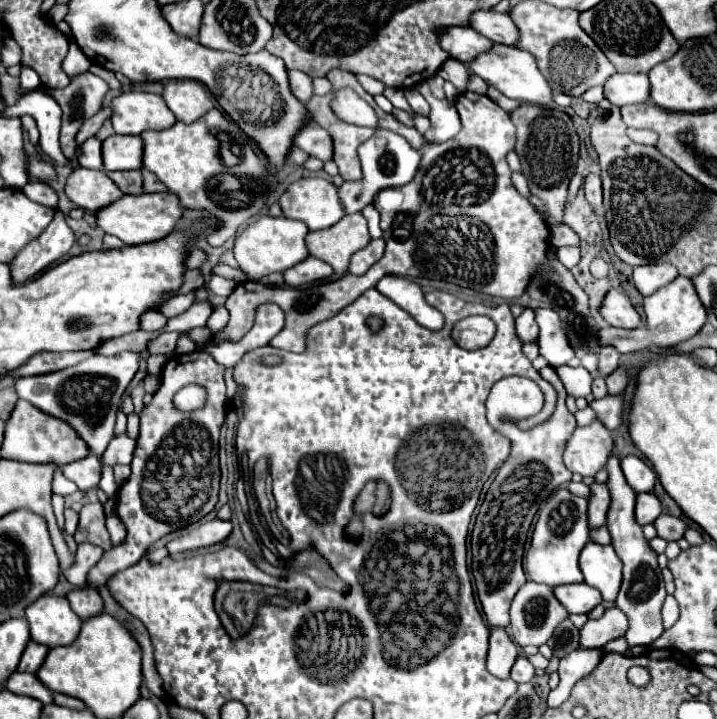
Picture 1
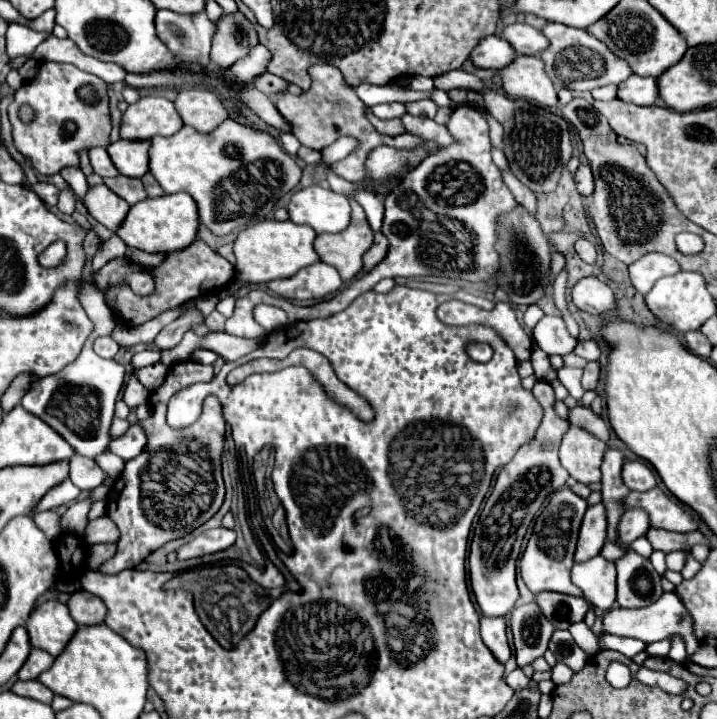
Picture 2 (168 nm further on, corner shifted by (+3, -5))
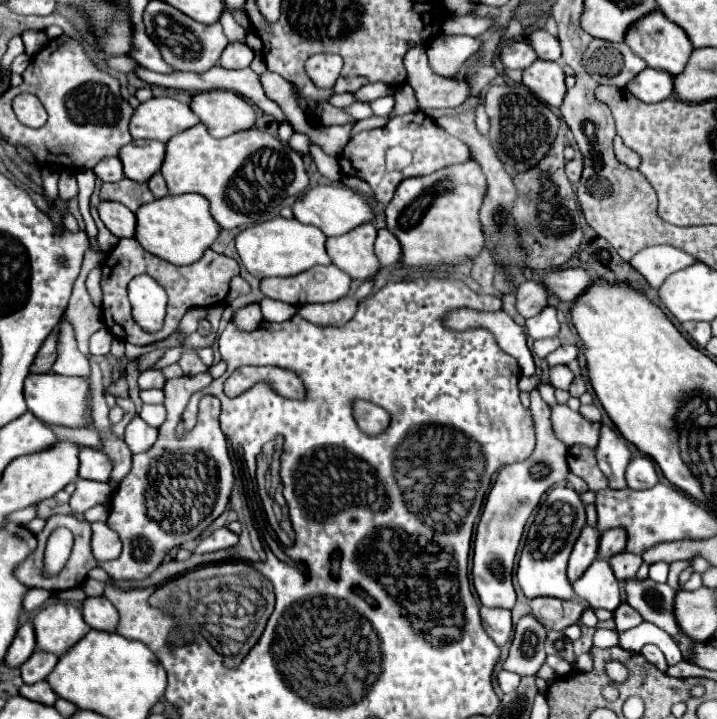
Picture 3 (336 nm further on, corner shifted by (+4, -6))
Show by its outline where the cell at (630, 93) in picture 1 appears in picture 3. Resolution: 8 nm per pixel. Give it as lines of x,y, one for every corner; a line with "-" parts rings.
646,68
632,82
628,82
626,90
630,94
634,94
638,100
652,104
652,102
660,102
660,100
670,98
674,94
674,84
672,84
670,74

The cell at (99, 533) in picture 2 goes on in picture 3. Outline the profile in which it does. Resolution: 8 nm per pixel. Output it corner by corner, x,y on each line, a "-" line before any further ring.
94,506
90,510
84,512
84,518
92,524
92,522
106,522
108,520
108,510
106,506

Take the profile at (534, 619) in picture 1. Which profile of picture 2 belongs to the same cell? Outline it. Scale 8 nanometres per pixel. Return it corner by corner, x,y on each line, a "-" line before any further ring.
529,603
513,609
511,631
515,639
513,643
517,667
525,667
547,651
547,643
553,635
553,625
543,617
537,603

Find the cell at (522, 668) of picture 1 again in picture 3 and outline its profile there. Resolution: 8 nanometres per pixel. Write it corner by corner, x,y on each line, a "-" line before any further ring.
500,670
500,674
498,674
498,684
500,684
500,688
502,688
504,694
510,694
512,690
518,688
520,676
518,676
518,674
512,674
512,672
508,672
508,670

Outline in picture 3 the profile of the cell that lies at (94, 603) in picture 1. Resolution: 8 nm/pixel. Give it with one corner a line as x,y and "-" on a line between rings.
104,596
86,598
82,602
82,618
90,628
104,630
104,632
114,632
118,622
116,608

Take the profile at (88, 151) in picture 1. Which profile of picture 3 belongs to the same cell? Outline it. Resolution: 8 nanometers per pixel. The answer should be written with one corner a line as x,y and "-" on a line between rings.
112,156
112,158
104,158
94,166
94,174
98,178
102,178
104,182
118,182
124,174
122,174
122,162

